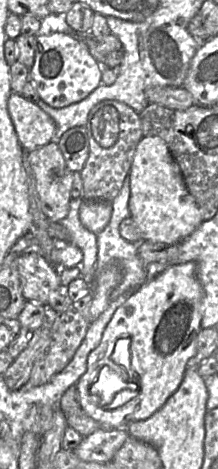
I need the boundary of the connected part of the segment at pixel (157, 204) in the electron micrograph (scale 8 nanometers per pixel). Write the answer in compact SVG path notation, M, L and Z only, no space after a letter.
M143 136L136 147L128 178L130 218L144 241L174 245L188 238L202 223L201 211L184 183L180 168L160 137Z

